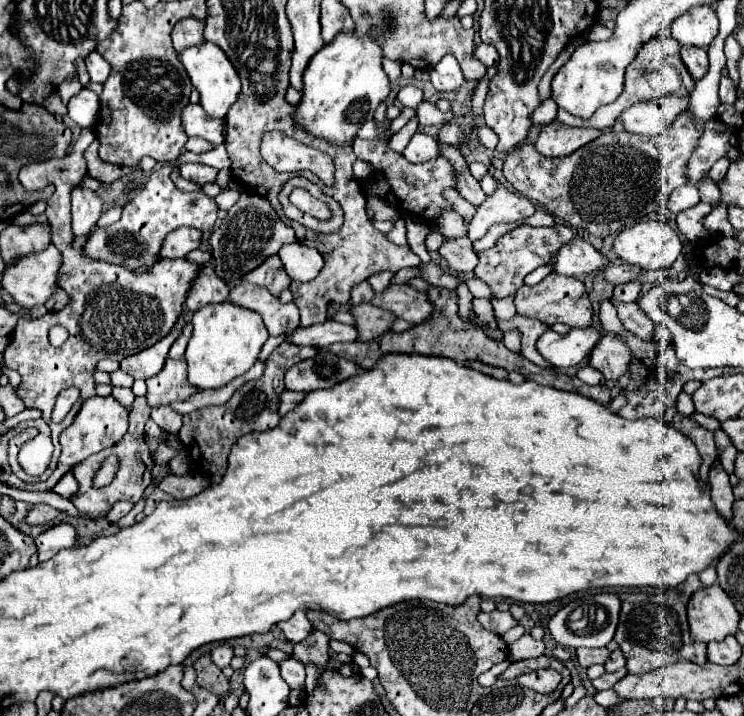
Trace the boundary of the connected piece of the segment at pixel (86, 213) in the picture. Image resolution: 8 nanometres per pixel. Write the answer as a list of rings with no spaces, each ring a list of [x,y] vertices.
[[[82,185],[72,187],[72,231],[74,235],[88,235],[102,215],[102,199],[96,191]]]

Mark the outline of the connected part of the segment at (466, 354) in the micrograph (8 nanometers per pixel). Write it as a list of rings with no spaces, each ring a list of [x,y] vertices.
[[[430,287],[426,291],[428,299],[432,301],[432,319],[428,319],[426,323],[420,323],[420,325],[414,325],[412,329],[404,331],[404,333],[388,333],[388,335],[380,335],[380,339],[370,339],[366,343],[362,341],[352,341],[352,343],[340,343],[340,345],[332,345],[328,349],[320,349],[320,351],[330,351],[330,353],[336,353],[340,357],[346,357],[346,359],[352,359],[358,367],[362,369],[370,369],[376,365],[376,361],[384,355],[384,353],[420,353],[420,355],[438,355],[438,357],[448,357],[448,359],[454,359],[456,363],[464,363],[464,361],[482,361],[482,363],[488,363],[488,365],[494,365],[494,367],[502,367],[506,371],[518,371],[522,375],[528,375],[528,379],[540,383],[540,385],[548,385],[548,387],[556,387],[556,389],[562,389],[562,391],[574,391],[574,393],[580,393],[596,403],[602,403],[604,407],[610,405],[612,397],[610,397],[610,389],[606,385],[598,385],[598,387],[588,387],[584,385],[578,377],[568,377],[568,375],[560,375],[556,377],[554,369],[546,369],[546,367],[538,367],[534,363],[530,363],[526,357],[518,355],[518,353],[512,353],[510,349],[504,347],[502,341],[496,341],[492,337],[488,337],[484,333],[484,329],[480,325],[476,325],[476,321],[468,319],[460,319],[458,315],[458,295],[456,291],[450,291],[450,289],[440,289],[440,287]]]

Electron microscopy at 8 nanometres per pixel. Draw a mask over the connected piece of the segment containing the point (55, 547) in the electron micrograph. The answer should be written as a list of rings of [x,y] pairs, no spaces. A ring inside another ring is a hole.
[[[60,523],[58,525],[60,531],[56,531],[56,525],[46,529],[44,533],[40,533],[34,541],[38,547],[38,559],[40,561],[48,561],[52,559],[60,549],[64,547],[74,547],[78,535],[74,533],[74,527],[70,523]],[[64,531],[64,533],[62,533]]]

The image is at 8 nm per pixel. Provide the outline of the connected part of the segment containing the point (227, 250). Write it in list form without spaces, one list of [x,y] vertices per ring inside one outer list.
[[[252,193],[240,195],[238,203],[228,211],[222,225],[216,227],[216,231],[208,239],[208,243],[212,245],[210,253],[214,259],[216,275],[226,283],[236,283],[248,271],[264,263],[270,255],[276,255],[282,245],[294,241],[296,241],[294,229],[280,221],[278,213],[272,209],[272,205],[266,199],[260,199],[258,195]]]

